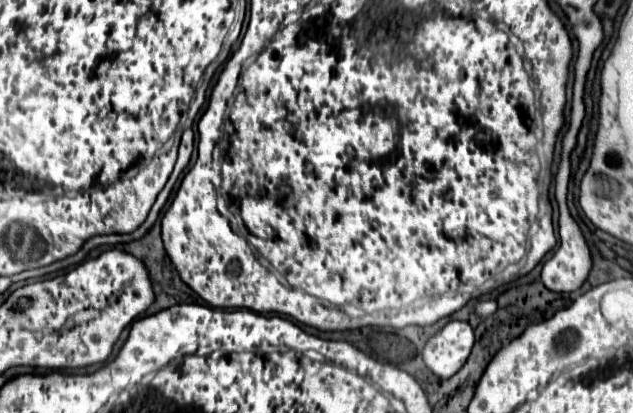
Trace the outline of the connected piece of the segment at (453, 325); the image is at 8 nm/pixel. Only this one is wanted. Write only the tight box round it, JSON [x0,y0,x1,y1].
[422,321,472,379]

